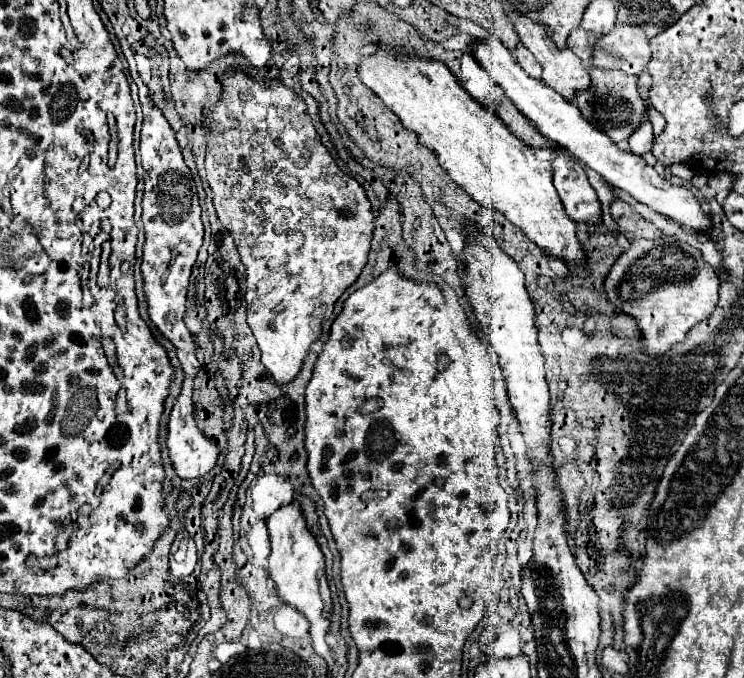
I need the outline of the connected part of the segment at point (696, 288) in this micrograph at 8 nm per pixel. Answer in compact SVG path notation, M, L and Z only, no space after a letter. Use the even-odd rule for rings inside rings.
M675 239L633 241L615 261L605 293L617 311L637 319L643 347L649 355L663 355L671 345L685 339L687 331L707 319L719 301L719 275L701 257L699 249Z

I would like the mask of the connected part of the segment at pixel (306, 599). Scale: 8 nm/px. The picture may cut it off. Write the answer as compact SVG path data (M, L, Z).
M291 501L287 505L281 505L275 513L269 515L267 519L267 527L269 527L269 535L271 535L271 555L269 555L269 575L271 579L275 581L275 587L277 587L277 593L279 597L287 603L287 605L293 605L297 607L309 621L311 621L311 639L313 639L313 647L315 651L323 657L323 659L331 659L331 649L325 641L325 635L329 631L329 625L331 625L331 609L333 605L329 601L323 601L323 595L321 595L321 581L325 581L327 585L327 579L325 579L325 557L315 541L315 537L309 533L307 529L307 523L305 523L305 517L301 513L301 505L299 501Z

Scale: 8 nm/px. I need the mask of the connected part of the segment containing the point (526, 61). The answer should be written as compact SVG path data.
M519 45L519 49L516 49L515 55L519 65L527 71L527 75L531 75L535 79L541 77L541 65L539 65L533 54L527 48Z

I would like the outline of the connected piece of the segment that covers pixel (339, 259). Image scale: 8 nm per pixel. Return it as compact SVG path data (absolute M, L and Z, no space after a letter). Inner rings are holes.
M239 67L227 69L221 85L223 85L221 97L219 97L217 105L213 107L211 127L209 127L209 143L207 143L207 159L205 159L207 181L209 181L211 191L213 191L213 205L217 209L219 221L235 239L237 251L239 251L241 261L247 269L247 277L245 277L245 281L247 281L247 291L245 291L247 323L249 323L249 327L257 339L257 345L261 349L261 361L267 367L267 373L273 377L273 381L279 385L285 385L285 383L295 379L295 375L299 373L299 369L303 365L303 359L309 353L311 343L315 339L319 339L321 321L333 313L335 301L361 275L361 271L367 263L367 253L369 253L369 245L373 239L375 217L373 217L371 203L367 199L365 189L351 175L347 175L345 171L339 169L337 161L329 155L327 147L321 143L321 137L317 135L315 123L313 123L311 115L307 113L307 105L305 105L303 97L299 93L295 93L295 89L289 89L287 85L283 85L281 79L271 79L271 81L269 79L265 79L265 81L263 79L251 79Z

